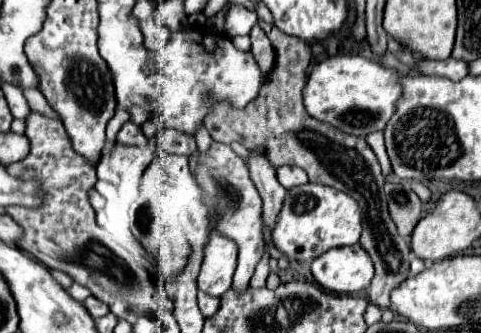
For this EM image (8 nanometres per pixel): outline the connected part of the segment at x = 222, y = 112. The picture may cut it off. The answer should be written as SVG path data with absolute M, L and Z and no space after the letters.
M260 22L266 36L272 40L276 50L276 68L262 84L262 90L250 106L242 110L234 110L224 104L216 104L214 110L204 118L204 128L218 142L230 144L234 140L242 142L248 150L262 146L268 152L268 160L274 168L290 164L306 170L310 182L326 184L336 190L350 194L360 210L364 232L360 238L360 246L370 254L374 262L374 280L368 288L370 302L380 308L390 308L390 292L400 286L410 276L410 246L398 234L386 204L384 194L384 178L380 172L380 164L366 144L364 138L342 134L340 130L314 120L302 104L302 88L308 78L310 64L310 46L300 38L290 38L282 34L278 28Z

